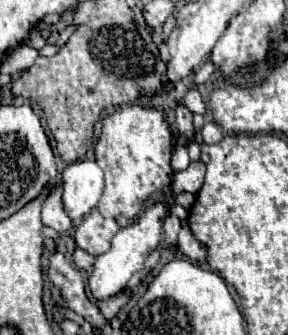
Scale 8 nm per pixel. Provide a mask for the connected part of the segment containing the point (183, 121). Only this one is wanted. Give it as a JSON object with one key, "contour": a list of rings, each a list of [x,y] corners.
{"contour":[[[176,102],[176,124],[178,124],[178,130],[180,134],[184,134],[188,140],[194,138],[194,126],[192,126],[192,112],[182,104],[182,102]]]}

